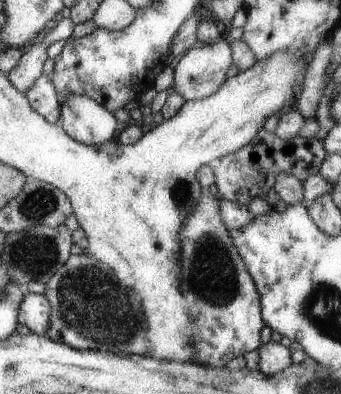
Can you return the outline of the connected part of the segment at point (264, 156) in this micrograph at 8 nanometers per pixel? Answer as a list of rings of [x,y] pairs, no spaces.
[[[261,128],[245,146],[219,157],[212,164],[214,172],[212,191],[221,199],[245,206],[252,198],[264,199],[280,173],[293,175],[301,182],[317,175],[325,155],[321,139],[302,138],[297,134],[289,140],[283,140]]]

